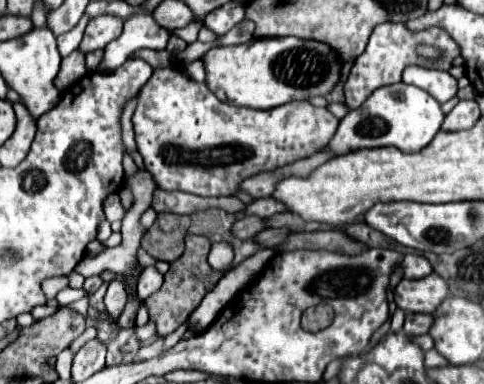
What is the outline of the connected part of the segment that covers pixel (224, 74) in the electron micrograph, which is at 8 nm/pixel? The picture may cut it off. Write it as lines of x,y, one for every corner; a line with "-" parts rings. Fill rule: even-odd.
277,37
277,39
255,39
243,45
229,45
229,47
213,47
203,55
205,67
205,83
215,93
219,101
227,101
237,107
255,107
255,109
271,109
285,105
297,99
309,99
315,95
325,95
333,89
339,81
341,63
337,53
319,43
319,41
305,41
297,37

